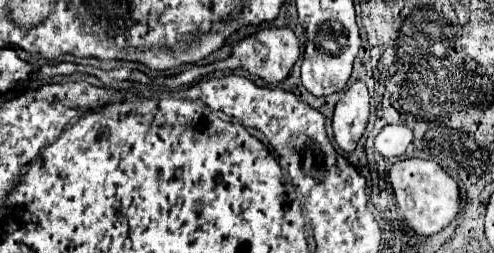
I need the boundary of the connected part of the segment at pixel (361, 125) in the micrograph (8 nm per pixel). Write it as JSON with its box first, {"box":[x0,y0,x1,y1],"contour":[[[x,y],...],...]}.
{"box":[332,80,370,152],"contour":[[[356,80],[334,108],[332,130],[338,146],[344,152],[354,152],[362,138],[370,116],[370,94],[364,82]]]}

